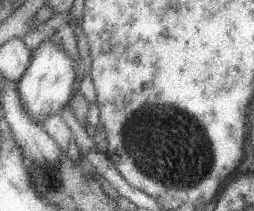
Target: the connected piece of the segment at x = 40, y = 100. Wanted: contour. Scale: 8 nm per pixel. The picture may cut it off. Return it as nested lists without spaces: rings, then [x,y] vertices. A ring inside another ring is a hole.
[[[42,41],[34,50],[34,57],[26,75],[17,83],[18,91],[30,117],[41,124],[43,118],[58,114],[63,106],[69,104],[71,95],[78,85],[77,74],[73,68],[73,59],[66,51],[51,41]]]

